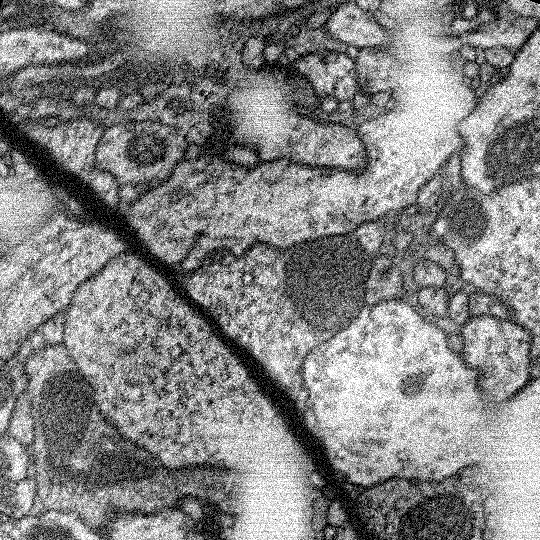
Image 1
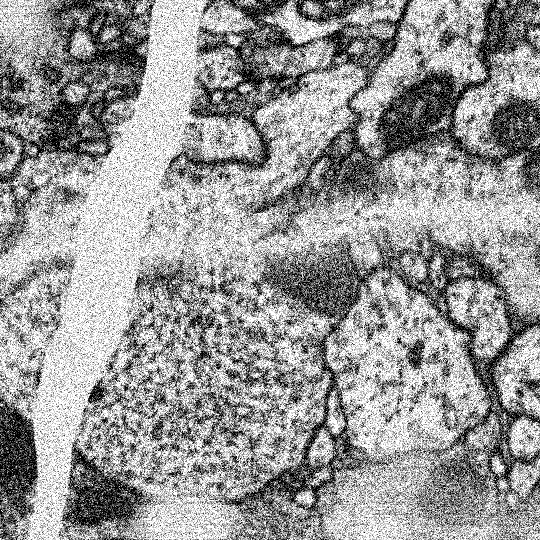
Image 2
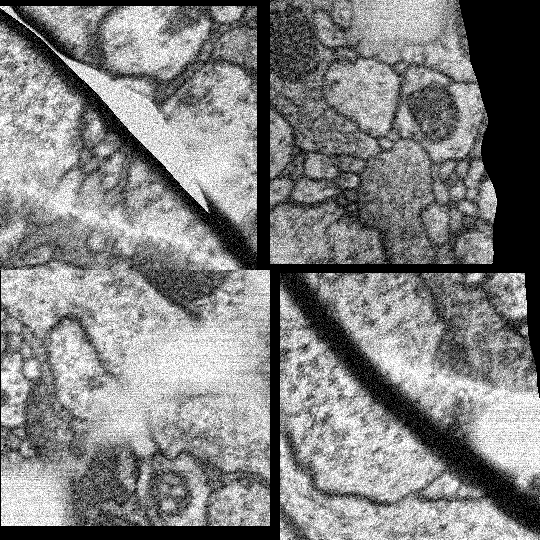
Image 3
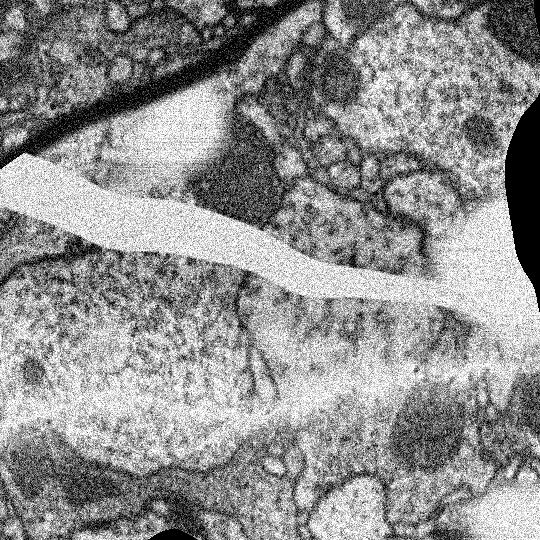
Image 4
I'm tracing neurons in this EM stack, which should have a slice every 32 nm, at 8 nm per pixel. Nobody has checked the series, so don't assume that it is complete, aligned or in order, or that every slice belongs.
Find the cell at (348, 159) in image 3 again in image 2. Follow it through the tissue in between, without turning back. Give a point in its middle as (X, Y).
(326, 494)

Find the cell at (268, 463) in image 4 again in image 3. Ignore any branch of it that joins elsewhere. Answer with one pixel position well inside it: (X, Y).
(345, 180)

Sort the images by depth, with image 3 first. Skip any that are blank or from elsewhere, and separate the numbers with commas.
3, 1, 2, 4

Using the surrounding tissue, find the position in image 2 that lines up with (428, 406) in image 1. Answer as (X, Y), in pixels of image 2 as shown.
(429, 375)

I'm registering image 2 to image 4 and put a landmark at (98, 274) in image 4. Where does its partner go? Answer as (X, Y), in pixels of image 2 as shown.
(177, 301)

